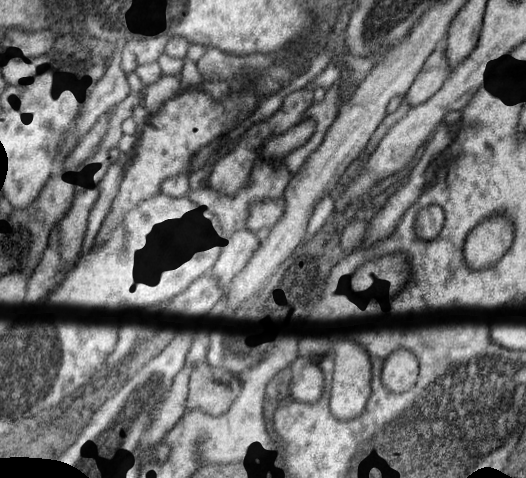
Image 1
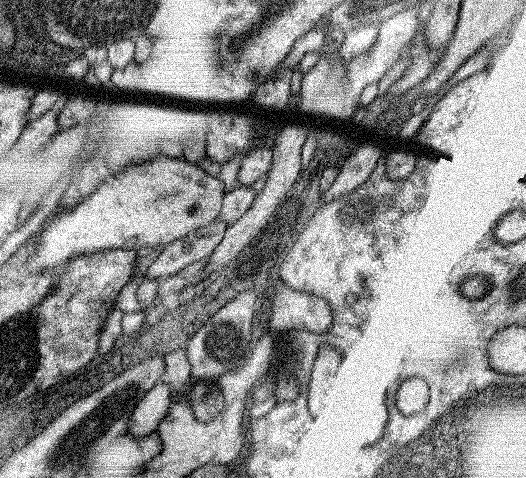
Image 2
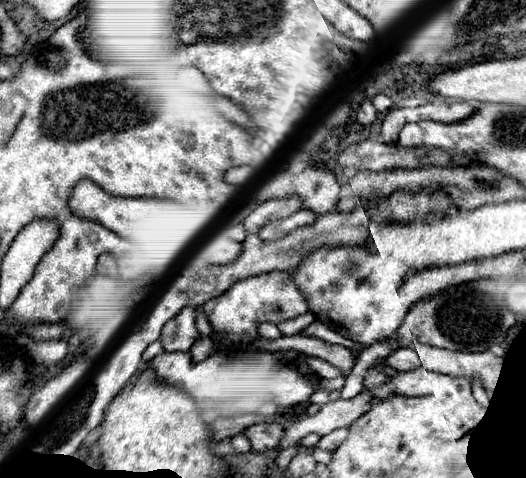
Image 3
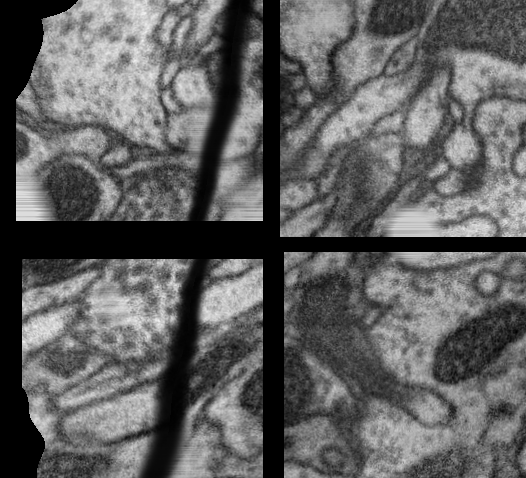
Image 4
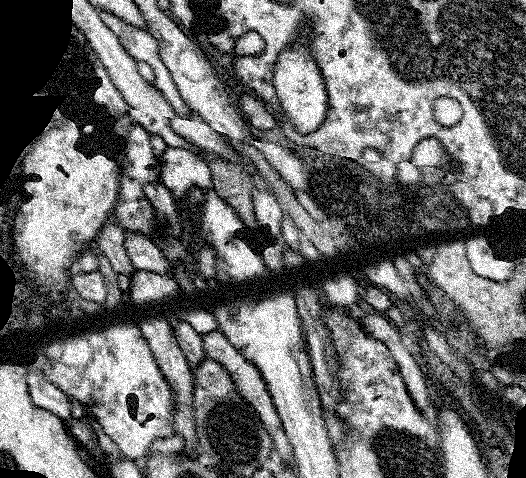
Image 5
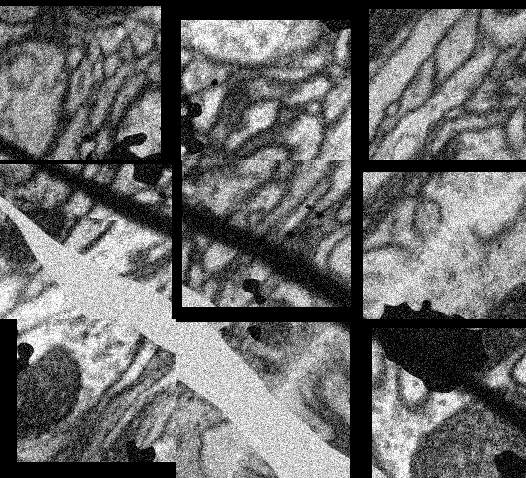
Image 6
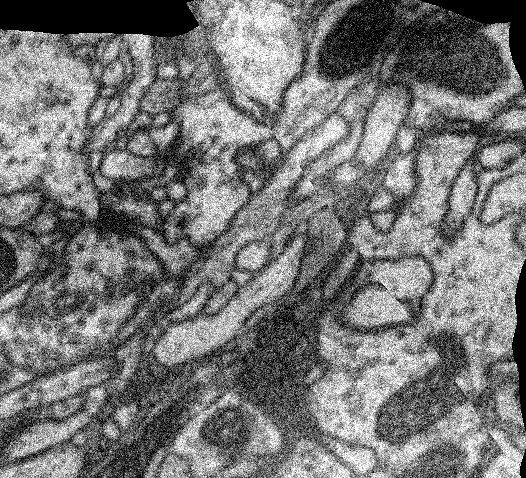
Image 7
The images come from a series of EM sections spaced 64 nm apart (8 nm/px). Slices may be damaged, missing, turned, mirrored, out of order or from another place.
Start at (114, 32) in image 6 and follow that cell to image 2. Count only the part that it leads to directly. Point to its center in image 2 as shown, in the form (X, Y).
(120, 54)

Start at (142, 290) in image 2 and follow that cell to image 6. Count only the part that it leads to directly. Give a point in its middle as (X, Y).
(210, 289)

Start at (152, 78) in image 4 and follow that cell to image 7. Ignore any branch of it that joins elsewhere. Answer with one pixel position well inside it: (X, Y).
(32, 129)

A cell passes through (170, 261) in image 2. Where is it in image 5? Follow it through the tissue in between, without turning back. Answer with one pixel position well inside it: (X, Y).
(340, 288)

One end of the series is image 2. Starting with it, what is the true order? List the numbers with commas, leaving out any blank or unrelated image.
2, 1, 6, 5, 3, 7, 4

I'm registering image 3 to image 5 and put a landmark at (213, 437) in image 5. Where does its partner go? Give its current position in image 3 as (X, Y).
(471, 337)

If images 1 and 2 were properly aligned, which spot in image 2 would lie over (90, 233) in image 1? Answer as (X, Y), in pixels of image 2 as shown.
(74, 170)

